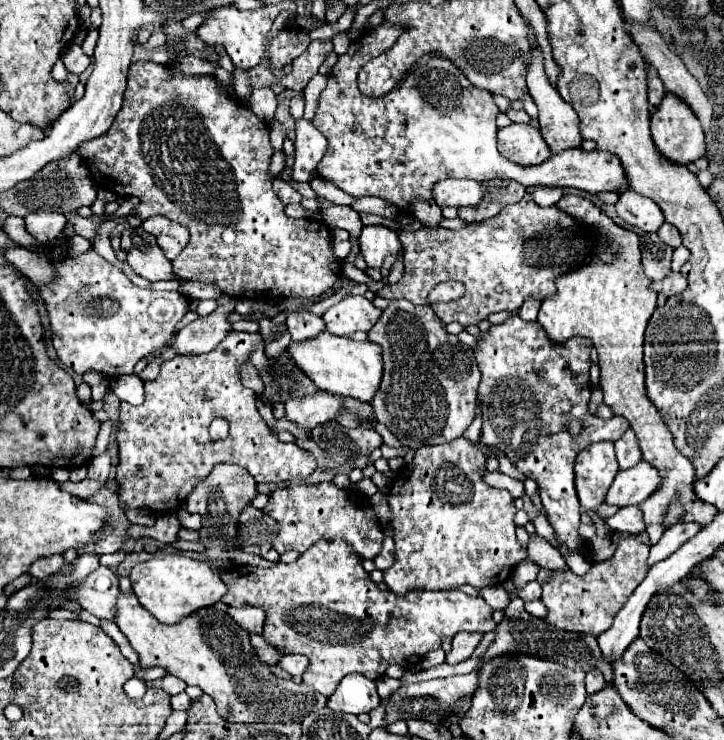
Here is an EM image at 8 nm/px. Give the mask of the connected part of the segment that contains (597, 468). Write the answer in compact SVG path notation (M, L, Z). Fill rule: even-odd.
M598 441L582 449L576 457L576 489L580 505L586 511L594 511L606 501L610 483L618 473L618 461L614 445L610 441Z

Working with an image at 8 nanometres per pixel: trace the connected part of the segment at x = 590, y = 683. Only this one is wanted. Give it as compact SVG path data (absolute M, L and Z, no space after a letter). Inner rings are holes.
M590 671L586 675L586 693L592 695L592 693L598 693L606 687L606 681L602 679L602 673L600 671Z

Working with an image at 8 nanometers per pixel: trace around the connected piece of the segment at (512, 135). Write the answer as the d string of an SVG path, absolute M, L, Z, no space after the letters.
M512 123L498 129L498 151L518 165L538 165L550 157L544 137L530 123Z

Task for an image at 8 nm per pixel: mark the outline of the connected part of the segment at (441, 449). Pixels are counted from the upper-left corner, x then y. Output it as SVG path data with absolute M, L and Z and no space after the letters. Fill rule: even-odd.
M460 437L442 445L424 445L414 453L414 463L400 469L388 493L388 507L392 513L392 529L396 541L396 561L384 571L384 583L396 595L408 591L446 591L462 585L488 587L504 583L514 567L526 557L526 549L516 539L516 507L512 495L502 489L494 489L482 481L480 469L484 469L486 455L476 449L468 439Z

